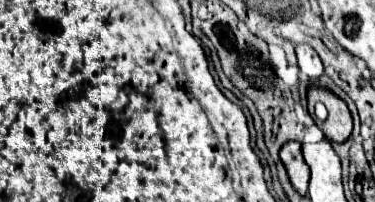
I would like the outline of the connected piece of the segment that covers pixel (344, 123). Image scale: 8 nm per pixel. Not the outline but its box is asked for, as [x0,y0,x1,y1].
[307,85,353,143]

